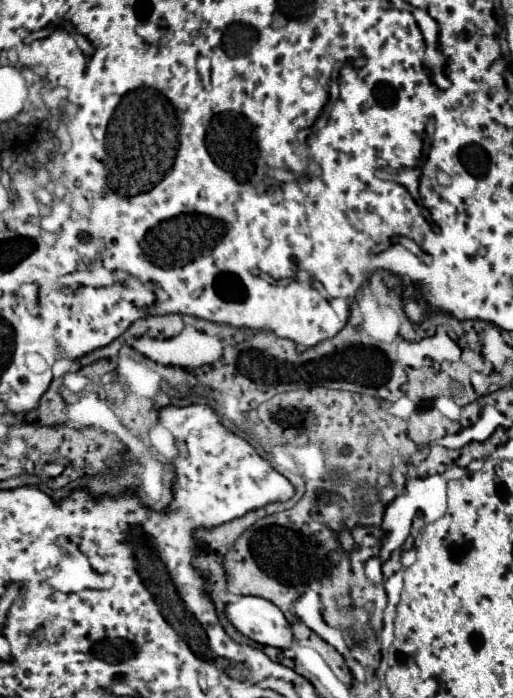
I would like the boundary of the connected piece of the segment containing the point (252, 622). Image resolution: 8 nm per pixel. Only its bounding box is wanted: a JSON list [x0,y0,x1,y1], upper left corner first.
[226,597,294,649]

